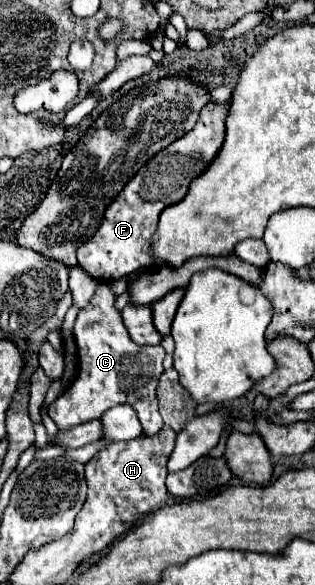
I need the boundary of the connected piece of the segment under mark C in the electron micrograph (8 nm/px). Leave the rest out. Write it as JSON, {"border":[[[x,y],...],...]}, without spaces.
{"border":[[[100,283],[90,303],[78,311],[74,339],[78,345],[80,371],[74,383],[50,405],[48,413],[60,429],[70,429],[74,425],[100,419],[102,413],[114,405],[130,405],[142,423],[144,435],[152,437],[164,425],[158,413],[156,385],[164,371],[162,359],[166,353],[162,345],[136,345],[126,333],[114,301],[116,295],[110,283]]]}

